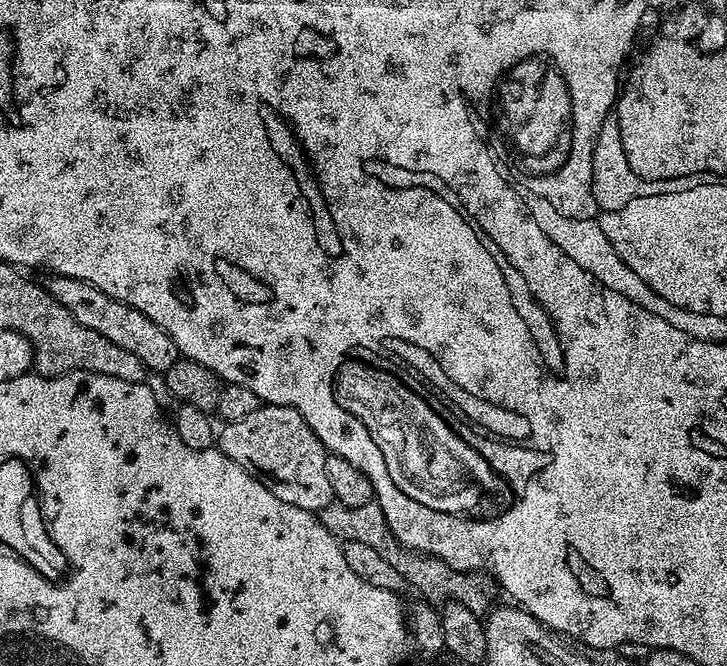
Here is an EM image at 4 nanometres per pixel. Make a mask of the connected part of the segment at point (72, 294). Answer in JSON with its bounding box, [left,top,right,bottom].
[46,274,181,373]

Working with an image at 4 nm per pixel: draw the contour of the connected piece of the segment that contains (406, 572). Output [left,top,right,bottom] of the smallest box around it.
[318,502,476,612]

